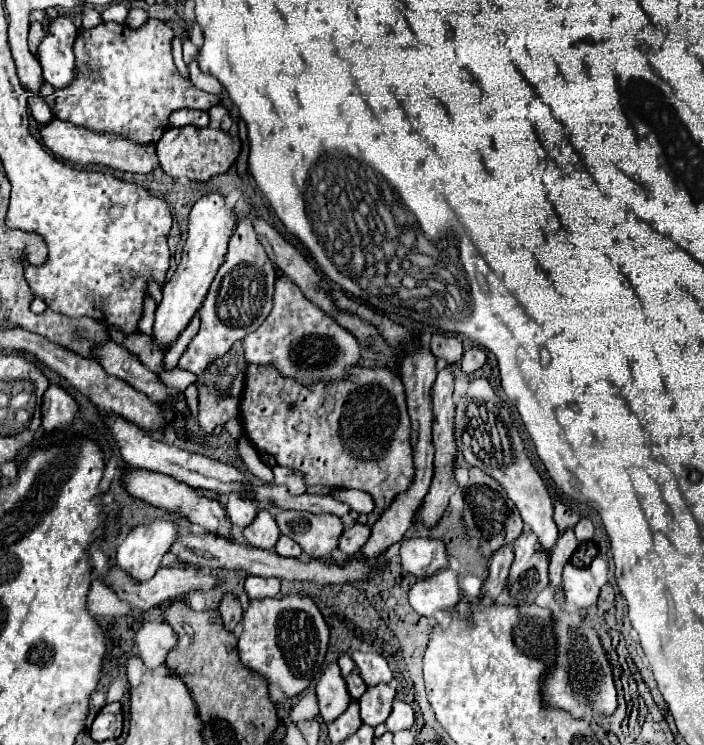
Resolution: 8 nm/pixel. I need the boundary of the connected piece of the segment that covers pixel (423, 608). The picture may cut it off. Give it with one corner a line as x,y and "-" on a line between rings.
446,568
428,580
418,580
410,588
408,598
410,598
410,606
420,616
434,616
436,610
454,608
460,600
458,574

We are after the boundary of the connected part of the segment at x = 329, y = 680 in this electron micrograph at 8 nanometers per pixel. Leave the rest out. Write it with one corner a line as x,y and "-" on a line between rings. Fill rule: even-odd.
338,664
328,666
328,670
322,674
316,686
316,694
318,694
318,704
320,704
320,716
326,724
334,722
340,716
340,712
346,712
352,698
348,694
348,688
340,674

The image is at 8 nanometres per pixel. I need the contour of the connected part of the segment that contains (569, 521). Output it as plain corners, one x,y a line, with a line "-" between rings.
556,502
556,504
554,504
554,520
556,520
556,524
558,524
560,534
564,534
566,530
574,528
574,524
580,520
580,516
578,516
576,512
572,512
570,508
566,508
564,504

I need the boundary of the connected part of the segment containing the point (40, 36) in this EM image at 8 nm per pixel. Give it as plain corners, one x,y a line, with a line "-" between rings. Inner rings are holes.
32,22
30,24
30,52
34,54
34,56
38,56
38,46
40,46
40,42
46,38
46,30
42,28
42,24
40,22

